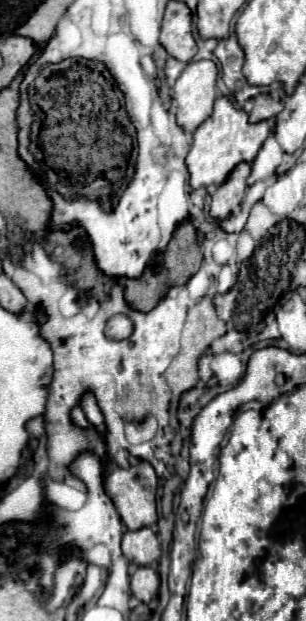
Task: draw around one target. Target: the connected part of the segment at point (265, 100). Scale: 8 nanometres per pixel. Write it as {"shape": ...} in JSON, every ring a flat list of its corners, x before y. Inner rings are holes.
{"shape":[[257,96,253,100,253,110,249,114,249,120,251,122,261,122,261,120,277,116,281,110,283,110,281,100,273,100,271,96]]}

